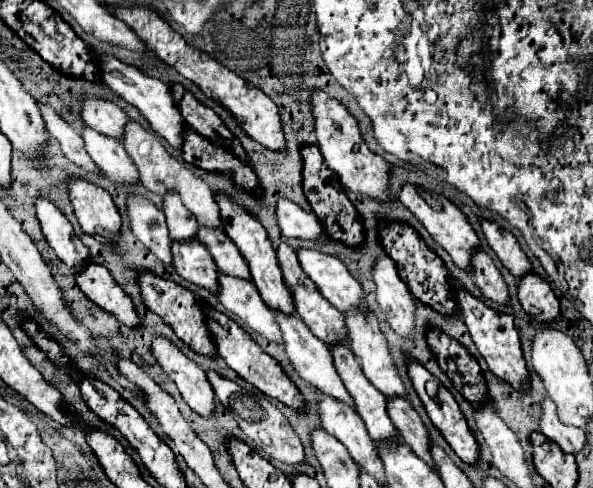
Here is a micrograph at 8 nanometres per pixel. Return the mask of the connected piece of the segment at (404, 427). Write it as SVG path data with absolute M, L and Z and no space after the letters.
M395 398L395 400L389 400L389 416L395 424L395 428L401 432L401 438L403 442L415 450L415 454L427 462L431 468L433 466L433 458L429 454L429 444L431 444L431 438L429 438L429 430L427 426L421 422L419 414L413 410L413 406L403 400L403 398Z

